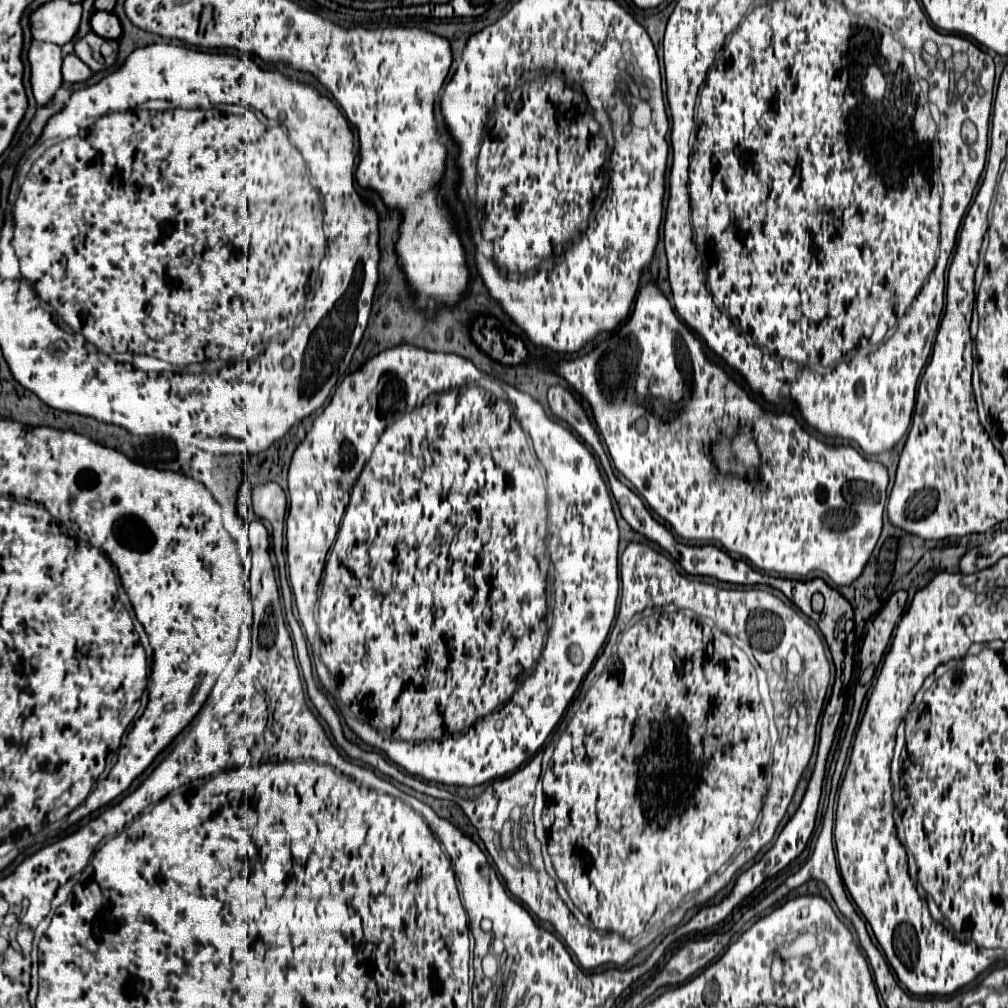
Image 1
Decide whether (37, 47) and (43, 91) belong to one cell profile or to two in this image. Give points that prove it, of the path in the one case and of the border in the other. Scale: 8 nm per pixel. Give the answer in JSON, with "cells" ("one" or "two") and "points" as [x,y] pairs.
{"cells":"one","points":[[43,69]]}

